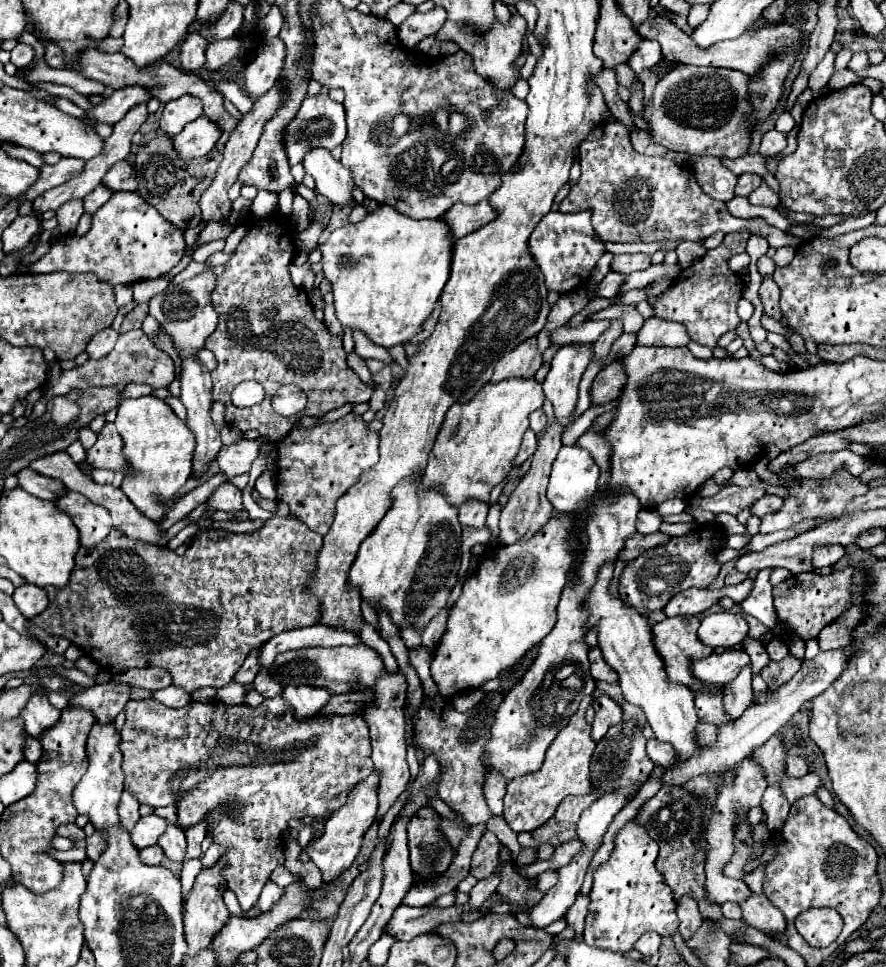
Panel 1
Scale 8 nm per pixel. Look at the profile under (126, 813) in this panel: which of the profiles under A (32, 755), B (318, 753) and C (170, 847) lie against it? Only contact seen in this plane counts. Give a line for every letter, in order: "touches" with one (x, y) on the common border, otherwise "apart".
A: apart
B: touches (134, 795)
C: apart

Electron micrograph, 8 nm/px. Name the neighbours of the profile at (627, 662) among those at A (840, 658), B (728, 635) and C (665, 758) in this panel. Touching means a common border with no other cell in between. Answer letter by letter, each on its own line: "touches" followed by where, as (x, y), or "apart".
A: touches (687, 759)
B: apart
C: touches (672, 749)

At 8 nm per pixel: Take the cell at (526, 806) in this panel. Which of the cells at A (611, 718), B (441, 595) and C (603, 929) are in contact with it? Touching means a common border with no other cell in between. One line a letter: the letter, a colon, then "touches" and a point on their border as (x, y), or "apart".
A: touches (591, 735)
B: apart
C: apart

